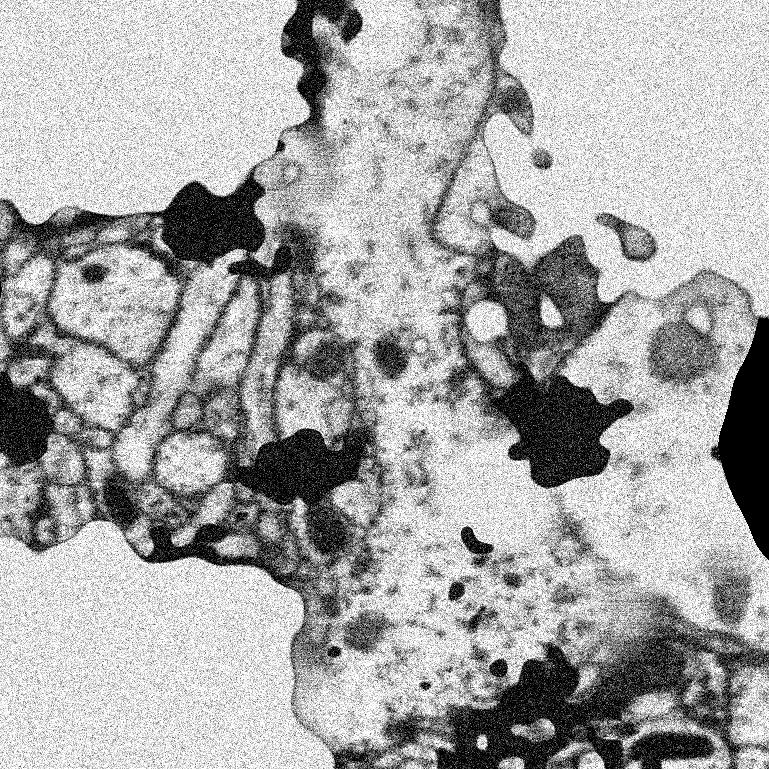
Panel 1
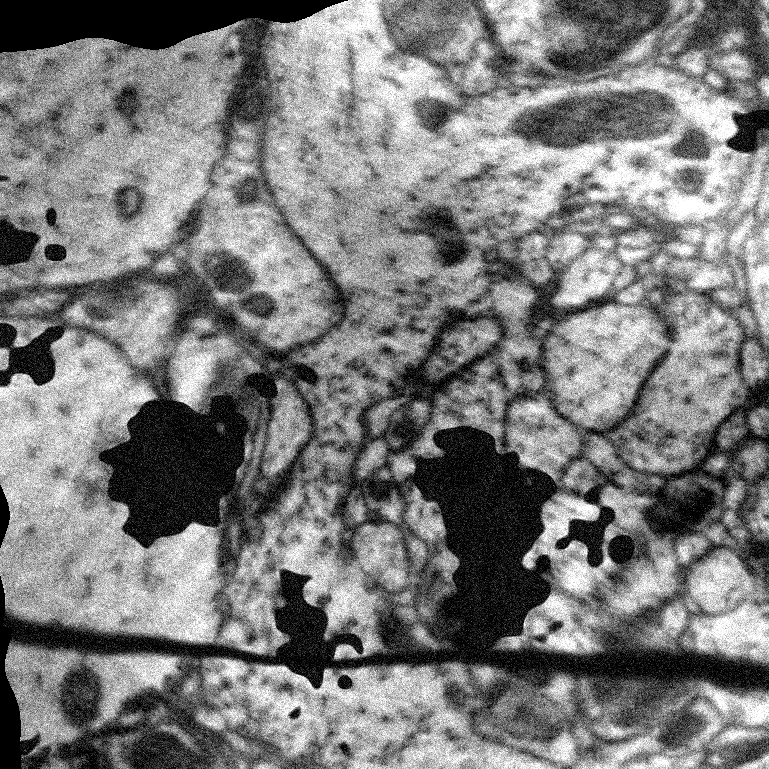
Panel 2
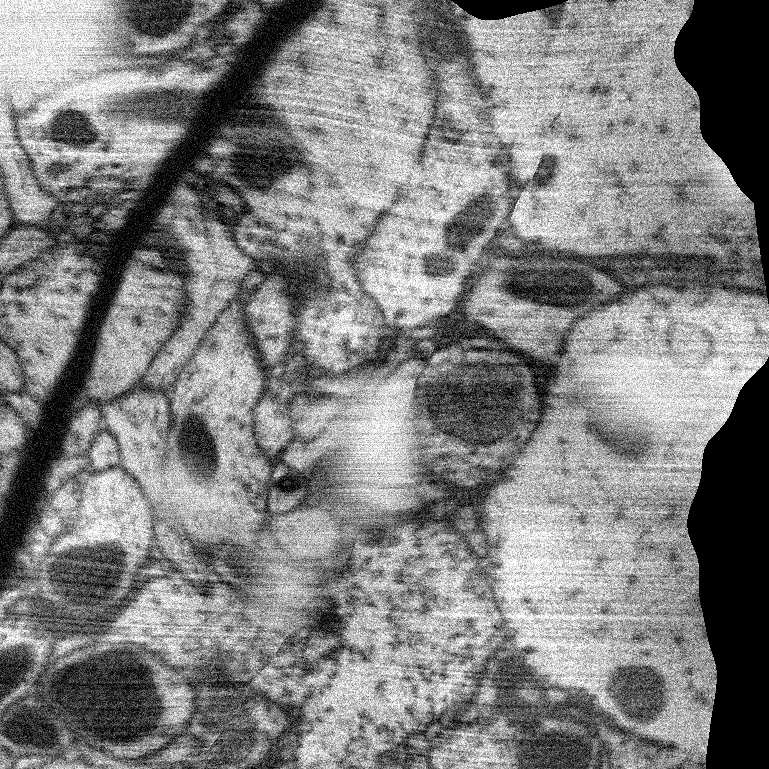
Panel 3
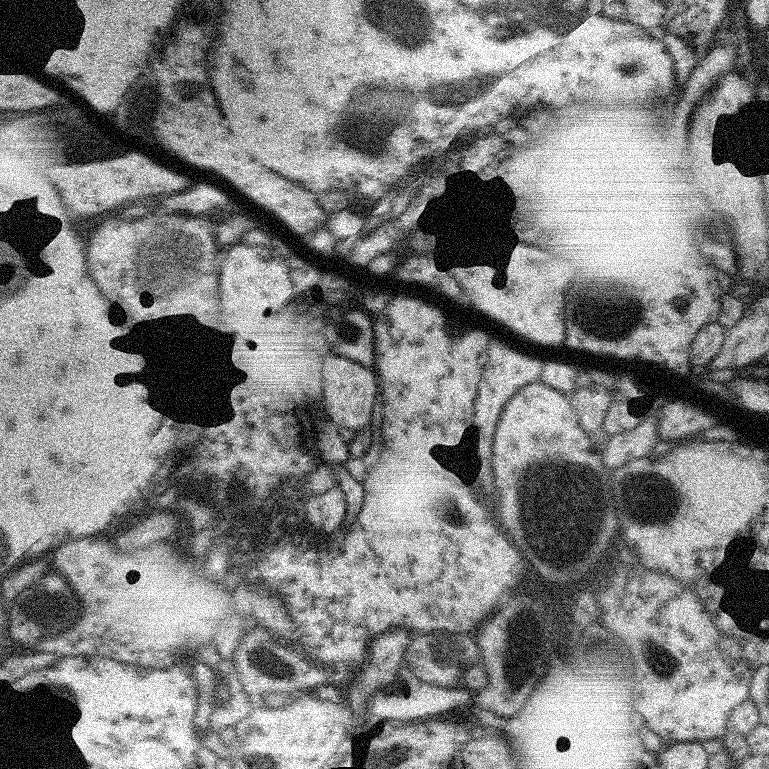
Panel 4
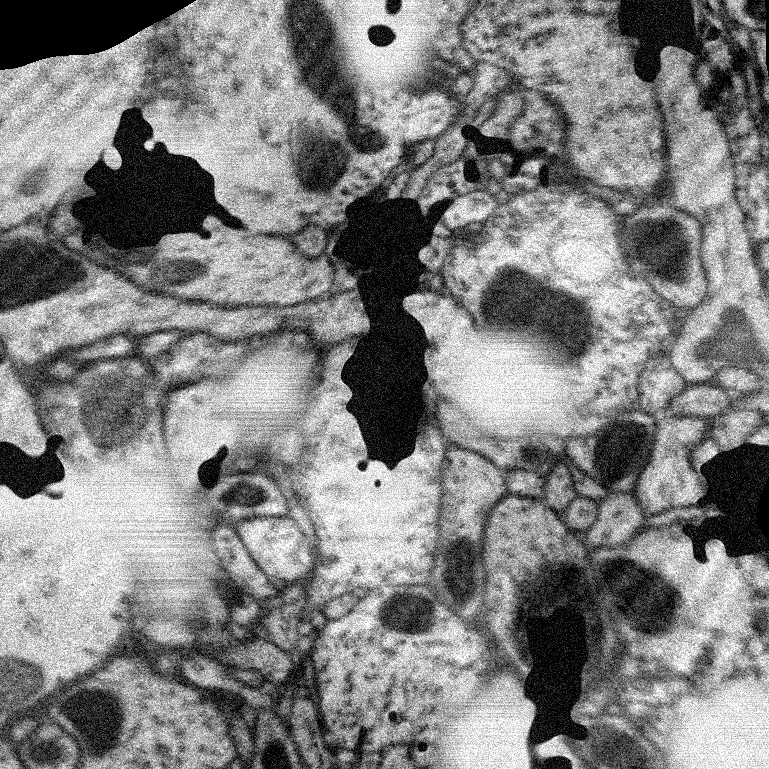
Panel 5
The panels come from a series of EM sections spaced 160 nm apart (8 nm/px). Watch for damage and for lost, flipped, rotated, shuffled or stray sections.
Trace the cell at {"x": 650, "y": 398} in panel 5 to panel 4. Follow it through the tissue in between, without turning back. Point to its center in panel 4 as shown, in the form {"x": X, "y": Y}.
{"x": 709, "y": 342}

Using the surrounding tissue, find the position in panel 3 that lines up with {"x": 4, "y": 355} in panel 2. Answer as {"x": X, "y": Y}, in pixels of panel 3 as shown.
{"x": 700, "y": 335}

